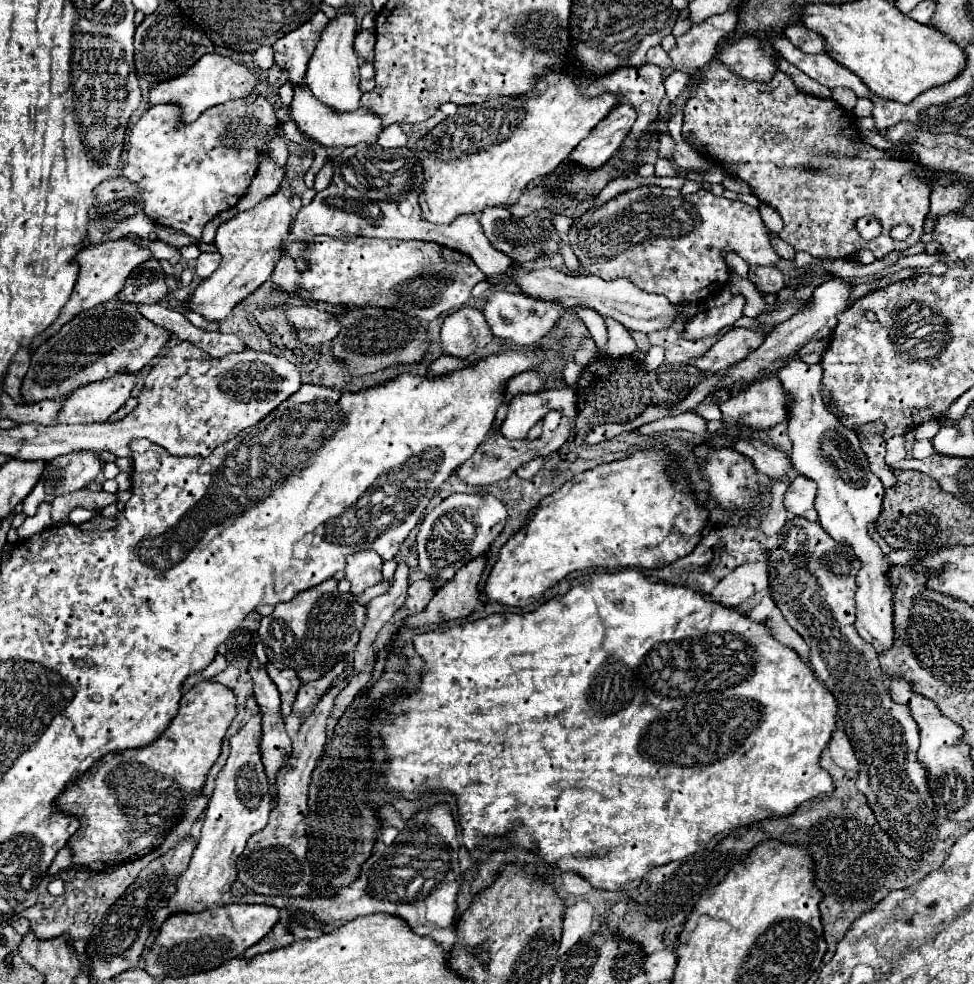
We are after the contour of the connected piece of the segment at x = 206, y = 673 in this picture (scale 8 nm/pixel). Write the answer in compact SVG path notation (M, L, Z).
M216 655L216 659L202 671L202 677L204 677L204 679L212 679L214 675L222 673L226 667L228 667L228 661L226 661L222 655Z

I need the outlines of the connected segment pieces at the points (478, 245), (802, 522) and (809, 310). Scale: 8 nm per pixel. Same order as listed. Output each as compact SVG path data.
M360 143L354 147L344 149L338 157L332 157L334 161L334 171L338 173L330 187L324 191L318 191L314 199L300 209L300 223L296 221L294 227L300 225L300 241L312 243L316 235L330 235L330 237L346 237L346 235L368 235L368 237L380 237L380 239L422 239L422 241L436 241L440 245L458 249L474 259L474 263L486 273L486 275L498 275L498 273L508 273L512 271L514 261L508 255L502 255L492 247L492 243L486 239L482 225L476 215L460 215L456 221L450 225L436 225L436 223L426 223L422 219L422 211L418 207L418 199L422 195L422 163L418 163L418 157L408 149L386 149L380 147L378 143L368 145Z
M804 517L786 521L782 531L770 545L770 593L784 619L796 629L802 639L810 645L810 665L818 673L818 679L834 693L838 701L838 715L842 729L848 735L860 769L856 787L866 795L870 809L874 811L878 825L890 835L902 855L922 857L922 849L932 849L936 843L936 813L934 801L928 791L928 771L918 763L916 749L920 747L918 725L910 715L910 707L894 703L890 699L890 677L878 665L878 653L866 643L854 627L854 593L856 593L856 571L860 569L854 551L834 541L818 523Z
M834 277L834 279L818 285L818 287L814 289L812 297L810 297L810 303L808 303L802 311L798 311L796 315L792 315L788 321L778 323L778 325L768 333L768 337L764 339L764 343L762 343L752 355L748 355L744 361L736 363L736 365L730 369L730 373L720 379L720 383L718 383L716 387L722 387L722 385L732 387L736 381L752 383L752 379L756 379L756 375L758 375L760 371L776 373L776 371L780 369L780 365L784 363L784 359L788 359L790 355L798 353L798 349L800 349L804 343L808 343L808 341L812 341L812 339L830 339L830 335L832 335L832 331L834 331L834 327L836 327L836 323L838 323L838 317L836 317L836 315L842 313L842 311L846 311L848 307L852 307L852 299L850 299L850 297L852 297L854 287L856 287L856 285L852 285L852 283L848 283L848 281L840 279L840 277Z

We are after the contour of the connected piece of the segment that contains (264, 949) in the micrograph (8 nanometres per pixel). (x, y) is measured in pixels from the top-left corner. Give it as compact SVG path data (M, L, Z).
M278 921L276 927L270 931L270 935L266 935L266 939L262 939L262 943L256 943L254 947L250 947L250 951L246 951L246 955L242 959L244 961L250 961L256 955L262 955L262 953L268 953L268 951L276 951L276 949L288 947L292 943L294 943L292 933Z

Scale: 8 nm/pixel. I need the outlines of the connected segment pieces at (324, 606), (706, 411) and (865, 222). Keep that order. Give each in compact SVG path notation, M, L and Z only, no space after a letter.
M328 579L310 591L302 591L302 595L296 595L290 603L278 603L272 615L262 617L258 633L268 661L278 669L294 669L298 679L308 683L326 675L356 647L364 621L366 607L362 607L352 593L340 593L336 579Z
M708 395L696 409L694 409L700 417L704 417L704 419L716 419L716 421L720 421L720 409L718 409L718 405L716 405L716 401Z
M874 215L860 217L860 219L856 221L856 229L858 229L858 233L860 233L866 241L870 241L870 239L874 239L874 237L878 237L878 235L882 233L882 225L878 223L878 219L874 219Z

